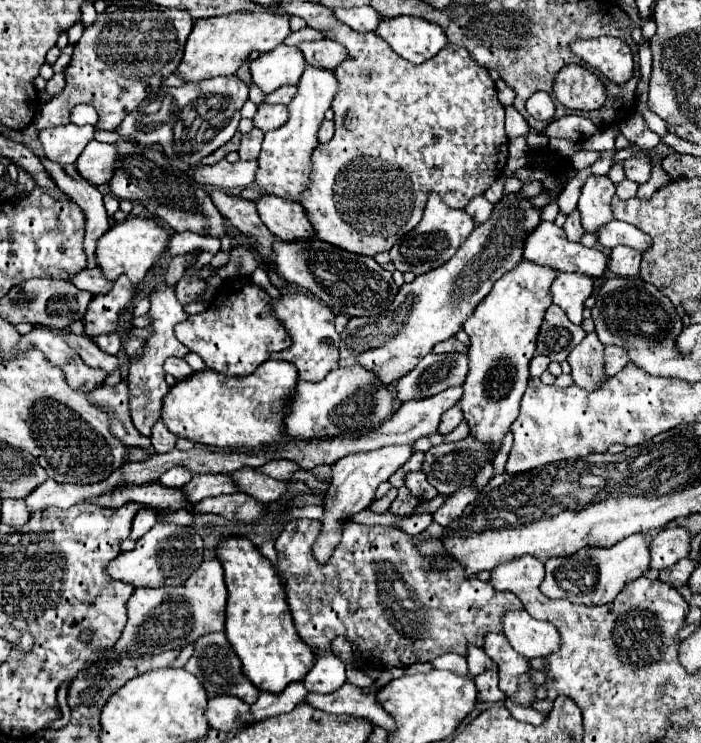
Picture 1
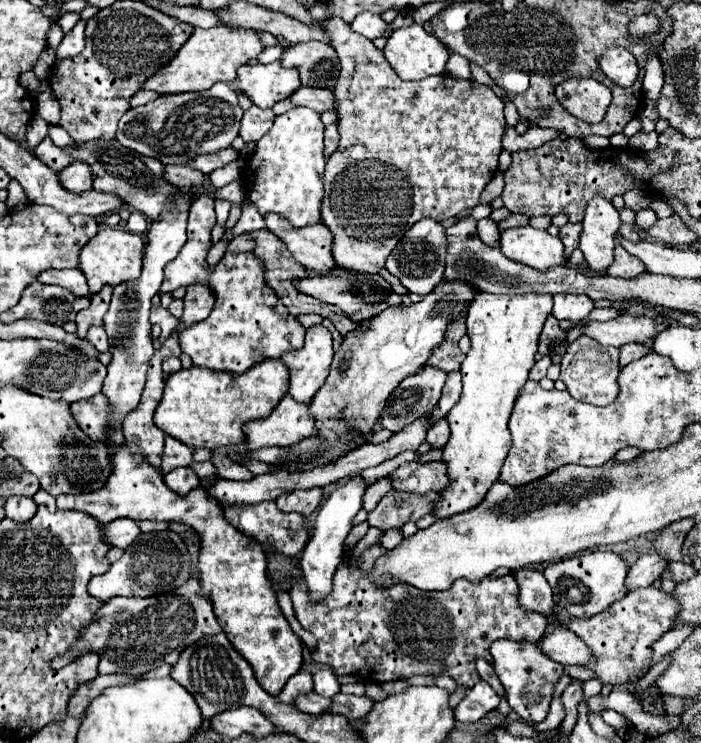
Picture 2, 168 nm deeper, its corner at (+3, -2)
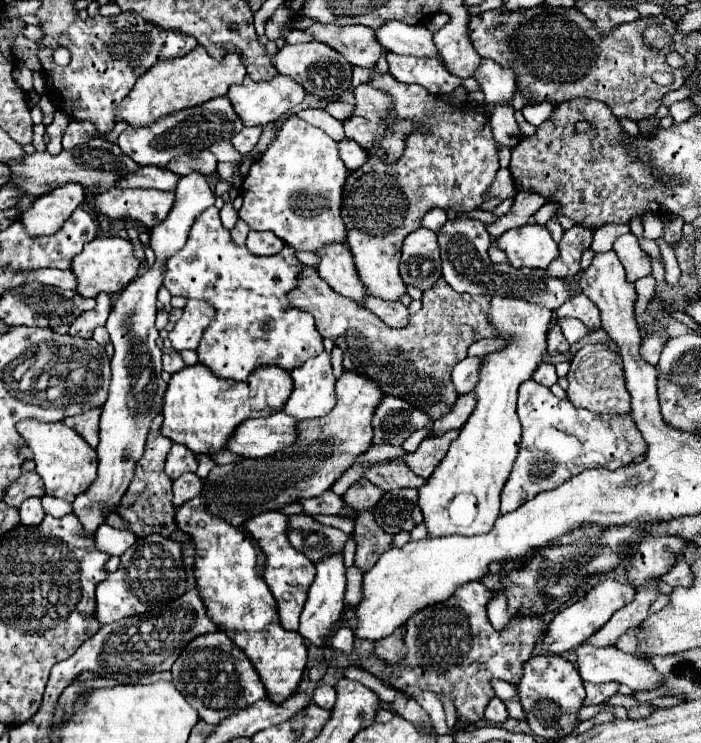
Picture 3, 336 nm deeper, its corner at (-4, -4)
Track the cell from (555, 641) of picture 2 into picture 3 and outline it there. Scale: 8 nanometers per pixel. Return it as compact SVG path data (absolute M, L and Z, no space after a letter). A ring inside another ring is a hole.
M584 642L578 648L574 648L574 654L576 654L576 666L580 670L580 676L586 682L594 682L594 684L600 684L600 682L618 682L618 684L630 686L636 692L650 690L650 688L658 686L658 682L662 682L658 678L658 672L654 670L654 666L648 660L634 658L632 654L620 652L620 650L612 648L612 646L598 648L598 646L592 646L592 644Z

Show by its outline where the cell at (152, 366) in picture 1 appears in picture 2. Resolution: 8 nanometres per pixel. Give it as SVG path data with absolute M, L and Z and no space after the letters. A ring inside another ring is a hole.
M171 334L163 346L159 350L155 350L151 362L149 362L149 372L147 372L147 384L145 384L145 390L143 390L143 396L141 396L141 402L139 406L125 418L125 424L123 424L123 434L125 434L125 442L127 446L131 448L131 452L141 452L143 458L157 468L157 472L161 472L159 468L159 460L163 456L163 438L165 434L153 424L153 412L159 404L159 398L163 396L163 388L165 388L165 382L163 382L163 376L161 376L161 360L165 360L167 356L179 356L181 354L181 348L179 348L179 338L177 334Z

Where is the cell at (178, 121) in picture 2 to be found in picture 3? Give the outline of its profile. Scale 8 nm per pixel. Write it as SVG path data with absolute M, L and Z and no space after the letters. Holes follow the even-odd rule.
M218 96L200 106L192 106L186 110L178 110L174 114L162 116L148 126L140 126L140 128L128 126L120 134L118 146L122 148L124 154L130 154L130 158L134 158L134 162L142 166L148 166L148 164L166 166L168 162L184 154L208 150L212 144L220 140L232 140L234 134L238 134L242 128L244 128L244 122L234 112L234 106L230 104L230 100L226 96Z

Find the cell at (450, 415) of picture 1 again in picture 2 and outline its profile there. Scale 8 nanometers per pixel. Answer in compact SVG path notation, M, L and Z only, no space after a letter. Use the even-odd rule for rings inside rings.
M443 418L431 426L431 430L427 432L427 442L431 444L431 448L443 448L447 440L449 440L449 424Z

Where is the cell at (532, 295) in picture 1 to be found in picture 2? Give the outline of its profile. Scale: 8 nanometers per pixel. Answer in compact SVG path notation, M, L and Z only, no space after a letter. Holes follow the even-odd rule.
M477 294L475 300L471 302L471 308L467 314L467 334L471 338L471 350L467 352L467 358L461 364L461 374L463 374L461 398L447 414L451 438L449 438L447 446L443 448L441 462L447 464L449 486L443 492L439 492L441 500L435 502L435 508L431 512L437 520L445 520L445 518L451 518L453 514L475 508L475 504L479 504L483 500L485 492L489 492L491 484L497 482L501 466L503 466L509 446L511 446L511 432L507 428L507 422L509 422L513 404L515 404L523 384L527 382L527 374L535 364L539 334L543 330L545 318L551 314L551 308L553 308L553 298L549 294L545 294L545 296Z

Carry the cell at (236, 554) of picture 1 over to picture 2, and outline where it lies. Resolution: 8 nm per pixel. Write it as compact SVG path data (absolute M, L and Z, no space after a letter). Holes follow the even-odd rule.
M127 446L117 448L113 456L113 472L109 482L95 492L85 494L61 494L57 498L59 510L79 510L101 524L109 524L117 518L133 520L161 520L161 522L183 522L191 526L201 538L199 550L199 582L201 596L209 598L213 612L223 626L233 648L251 664L257 682L271 694L277 696L287 680L301 668L303 644L285 620L271 580L267 578L267 554L257 540L243 536L235 526L227 524L223 508L213 496L207 496L203 486L191 490L187 496L171 492L163 476L149 466L141 454L131 454Z

